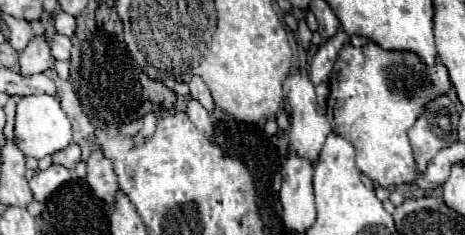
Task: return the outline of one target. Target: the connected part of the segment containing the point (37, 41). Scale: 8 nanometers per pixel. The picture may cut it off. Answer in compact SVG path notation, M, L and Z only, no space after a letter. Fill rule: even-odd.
M45 35L33 37L31 43L25 47L25 51L21 53L21 73L23 75L35 75L35 73L43 73L45 69L51 67L53 59L51 59L51 49L49 49L49 41Z

